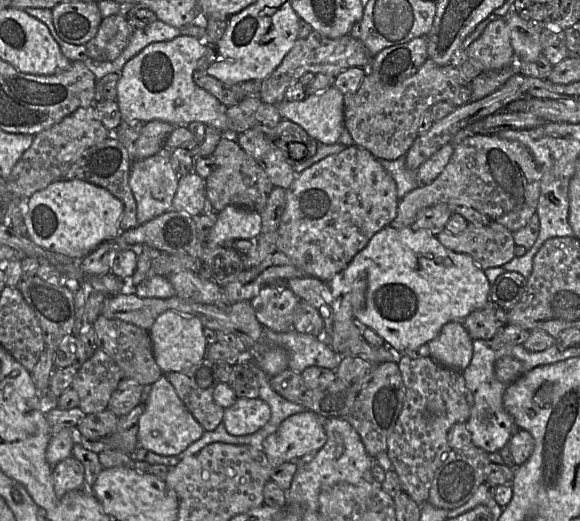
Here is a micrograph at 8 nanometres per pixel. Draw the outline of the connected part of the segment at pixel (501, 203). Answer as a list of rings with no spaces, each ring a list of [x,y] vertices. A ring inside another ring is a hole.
[[[476,134],[454,147],[451,159],[434,181],[420,185],[399,200],[397,215],[389,226],[408,227],[423,209],[443,203],[469,223],[503,226],[516,232],[536,213],[540,183],[538,166],[524,145],[494,134]]]

